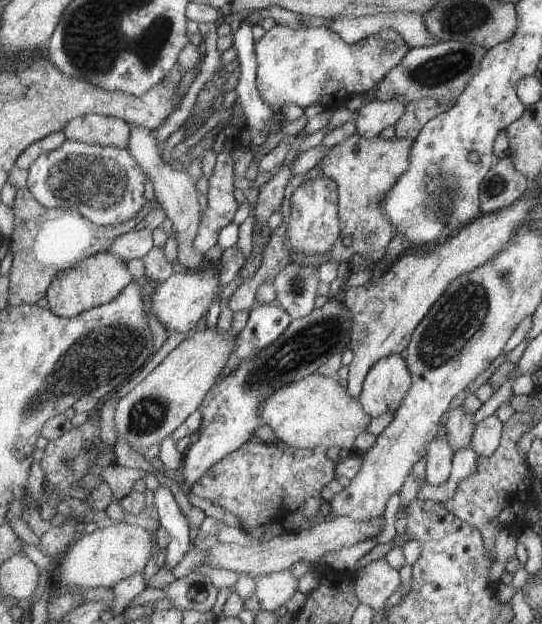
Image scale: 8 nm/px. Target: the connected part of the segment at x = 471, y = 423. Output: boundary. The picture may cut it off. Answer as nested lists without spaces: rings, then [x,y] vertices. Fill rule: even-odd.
[[[461,406],[457,407],[449,412],[445,428],[447,442],[455,452],[471,448],[472,438],[477,428],[473,414],[467,414]]]

